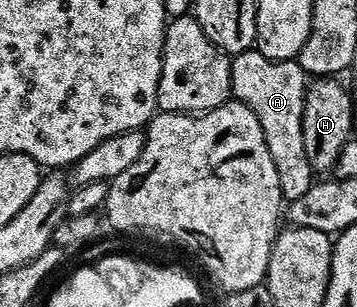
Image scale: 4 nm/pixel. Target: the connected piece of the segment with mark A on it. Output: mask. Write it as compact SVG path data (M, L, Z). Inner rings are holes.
M254 50L232 57L232 61L233 96L248 106L259 118L259 126L263 126L263 138L267 138L267 150L271 150L271 162L275 162L275 174L279 174L282 197L289 202L303 198L315 183L303 143L304 102L310 81L297 60L272 60Z

